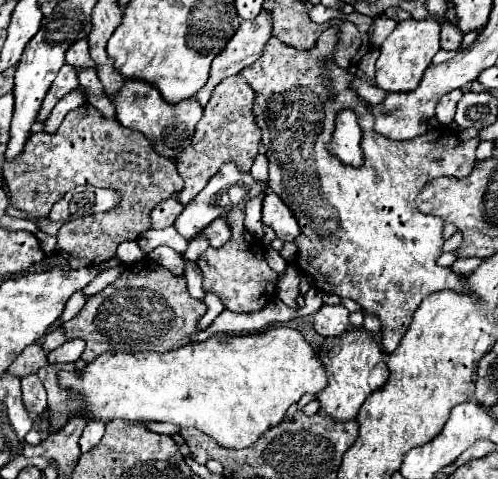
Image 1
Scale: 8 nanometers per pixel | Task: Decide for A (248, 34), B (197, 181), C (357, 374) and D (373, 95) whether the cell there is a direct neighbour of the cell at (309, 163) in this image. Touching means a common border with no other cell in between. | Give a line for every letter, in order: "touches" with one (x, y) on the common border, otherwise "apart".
A: touches (258, 57)
B: touches (252, 105)
C: touches (381, 346)
D: touches (358, 92)

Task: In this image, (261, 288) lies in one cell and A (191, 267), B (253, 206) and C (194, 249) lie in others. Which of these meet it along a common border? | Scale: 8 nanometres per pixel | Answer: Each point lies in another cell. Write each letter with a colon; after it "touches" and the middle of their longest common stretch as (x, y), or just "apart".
A: touches (201, 275)
B: touches (248, 229)
C: touches (202, 253)

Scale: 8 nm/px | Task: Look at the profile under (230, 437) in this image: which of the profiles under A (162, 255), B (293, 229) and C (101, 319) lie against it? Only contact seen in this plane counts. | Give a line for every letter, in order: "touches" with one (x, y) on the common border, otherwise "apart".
A: apart
B: apart
C: touches (141, 351)

